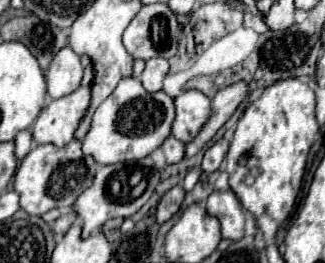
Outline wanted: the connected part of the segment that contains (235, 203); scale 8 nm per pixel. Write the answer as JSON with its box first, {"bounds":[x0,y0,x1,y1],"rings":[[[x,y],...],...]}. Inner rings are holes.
{"bounds":[207,190,245,242],"rings":[[[233,190],[213,192],[207,198],[207,212],[221,222],[223,238],[233,240],[233,242],[243,238],[245,214],[243,214],[243,208]]]}

